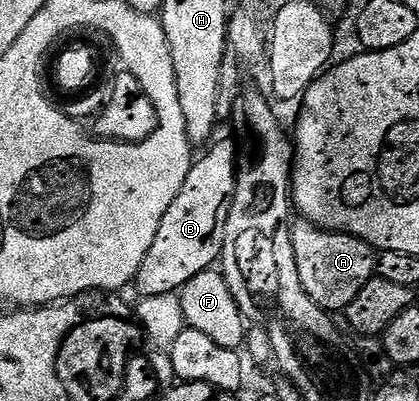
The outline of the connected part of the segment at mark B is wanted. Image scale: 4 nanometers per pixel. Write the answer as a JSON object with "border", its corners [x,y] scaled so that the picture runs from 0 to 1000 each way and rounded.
{"border":[[[547,352],[506,362],[487,374],[492,382],[482,392],[477,384],[463,399],[446,446],[437,446],[437,466],[427,486],[418,486],[418,506],[399,516],[389,536],[389,556],[379,556],[379,576],[370,576],[370,606],[360,606],[360,626],[351,626],[322,693],[322,713],[327,711],[337,741],[422,731],[456,696],[465,696],[465,686],[511,668],[527,648],[532,576],[542,566],[542,526],[551,526],[551,496],[566,454],[570,379],[566,382],[563,367]]]}

